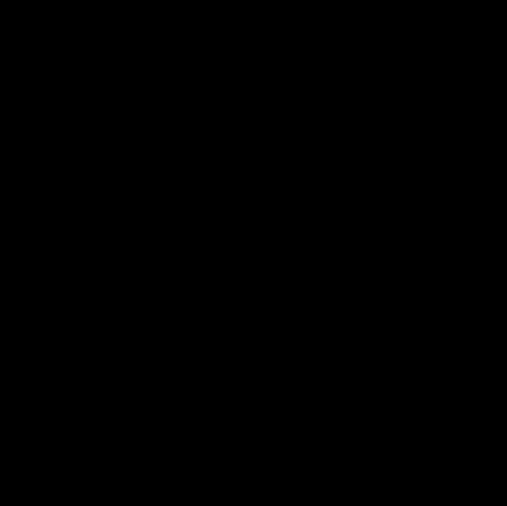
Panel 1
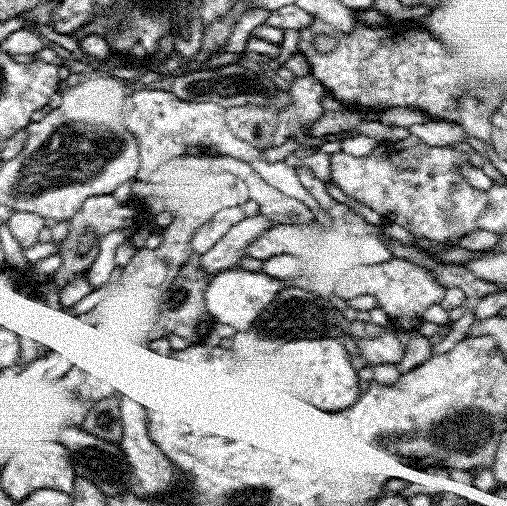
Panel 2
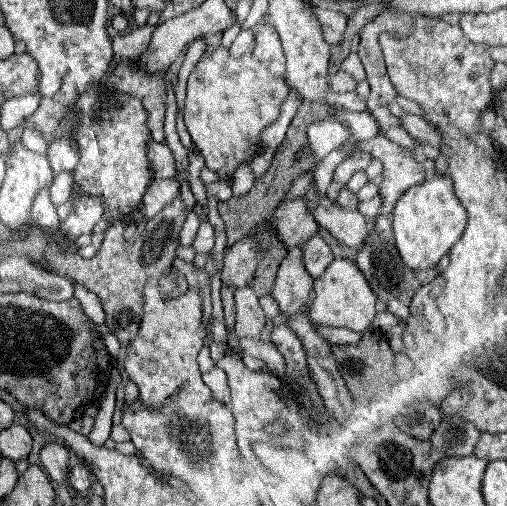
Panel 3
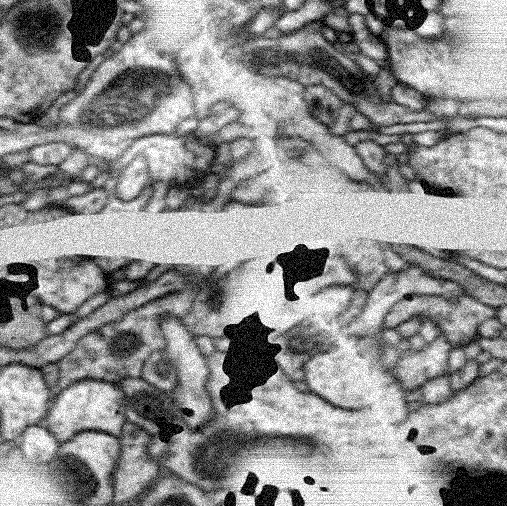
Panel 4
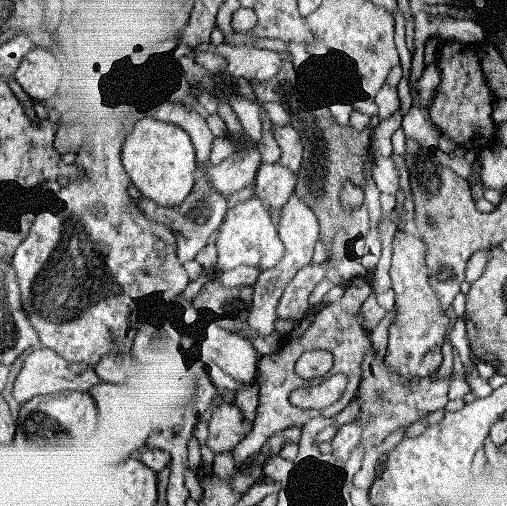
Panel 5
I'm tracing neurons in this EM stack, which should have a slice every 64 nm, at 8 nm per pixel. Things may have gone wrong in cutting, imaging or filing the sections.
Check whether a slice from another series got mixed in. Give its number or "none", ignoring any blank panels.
none

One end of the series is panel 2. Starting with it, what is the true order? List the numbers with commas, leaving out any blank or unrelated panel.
2, 4, 3, 5

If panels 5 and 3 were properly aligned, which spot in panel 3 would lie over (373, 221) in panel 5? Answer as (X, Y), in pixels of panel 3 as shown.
(213, 289)

